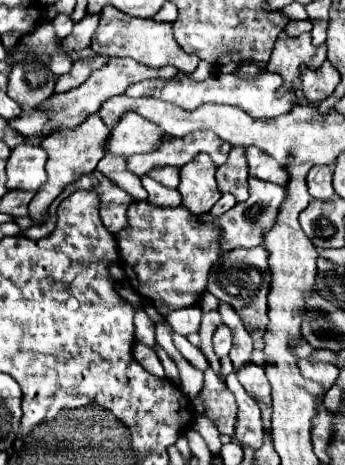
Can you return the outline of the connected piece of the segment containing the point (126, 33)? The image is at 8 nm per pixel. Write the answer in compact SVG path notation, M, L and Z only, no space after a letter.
M139 18L139 24L99 24L99 28L93 34L91 48L95 54L103 56L129 56L145 66L151 68L163 68L163 66L175 66L181 72L193 72L199 64L197 56L189 56L181 52L179 44L173 38L173 28L167 22L155 22L151 18L143 20Z

